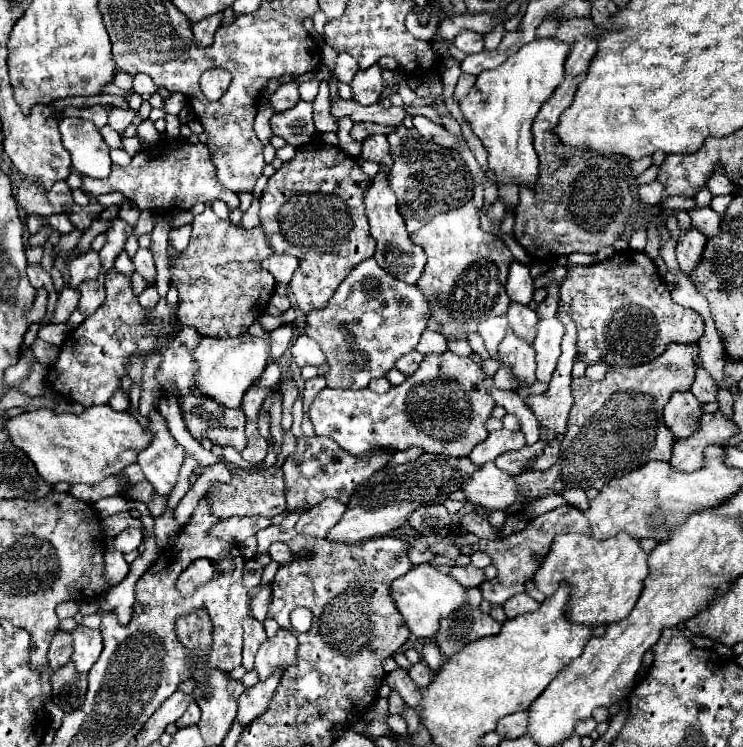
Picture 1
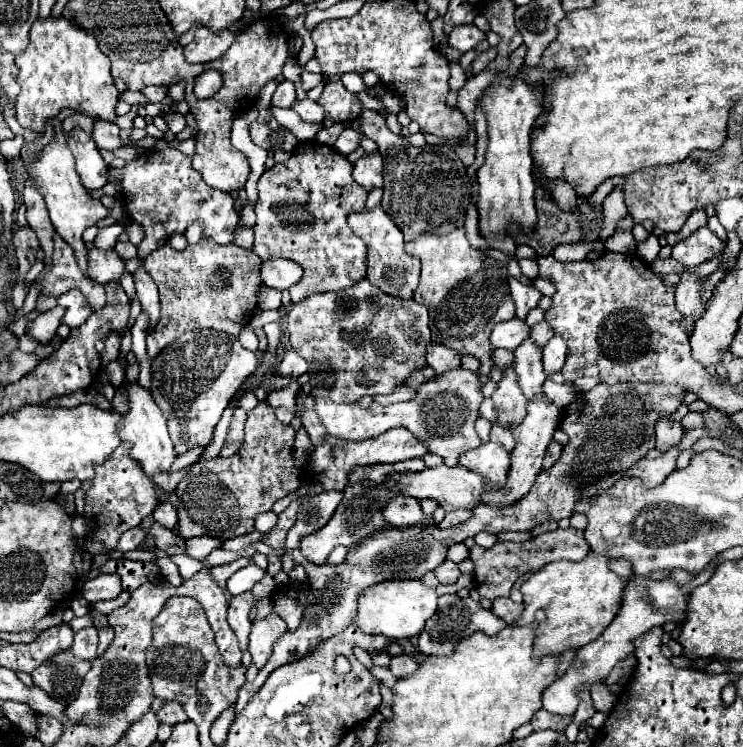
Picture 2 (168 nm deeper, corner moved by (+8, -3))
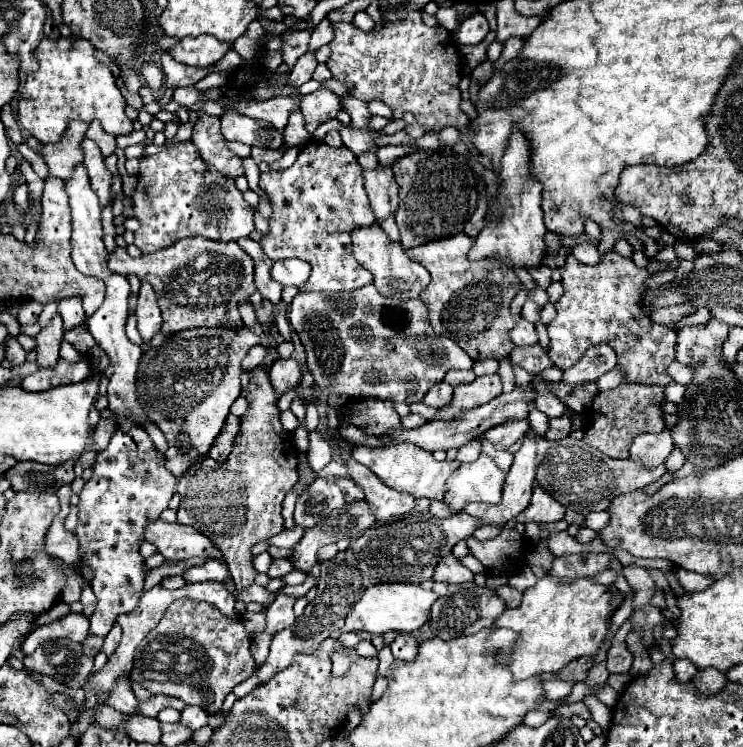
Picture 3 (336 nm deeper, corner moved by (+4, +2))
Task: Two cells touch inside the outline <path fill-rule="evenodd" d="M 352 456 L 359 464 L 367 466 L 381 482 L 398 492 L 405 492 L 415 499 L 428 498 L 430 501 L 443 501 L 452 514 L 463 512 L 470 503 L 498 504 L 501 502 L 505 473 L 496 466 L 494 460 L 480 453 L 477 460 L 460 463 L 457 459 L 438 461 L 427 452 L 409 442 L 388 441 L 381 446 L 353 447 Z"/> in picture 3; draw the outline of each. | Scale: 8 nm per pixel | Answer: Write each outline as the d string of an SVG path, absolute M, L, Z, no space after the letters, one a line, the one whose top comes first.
M388 441L377 447L358 445L353 447L352 456L389 488L405 492L415 499L428 498L430 501L443 501L446 479L460 466L457 459L438 461L431 452L403 441Z
M480 453L477 460L460 463L446 479L443 504L452 514L463 512L470 503L498 504L501 502L505 473L494 460Z

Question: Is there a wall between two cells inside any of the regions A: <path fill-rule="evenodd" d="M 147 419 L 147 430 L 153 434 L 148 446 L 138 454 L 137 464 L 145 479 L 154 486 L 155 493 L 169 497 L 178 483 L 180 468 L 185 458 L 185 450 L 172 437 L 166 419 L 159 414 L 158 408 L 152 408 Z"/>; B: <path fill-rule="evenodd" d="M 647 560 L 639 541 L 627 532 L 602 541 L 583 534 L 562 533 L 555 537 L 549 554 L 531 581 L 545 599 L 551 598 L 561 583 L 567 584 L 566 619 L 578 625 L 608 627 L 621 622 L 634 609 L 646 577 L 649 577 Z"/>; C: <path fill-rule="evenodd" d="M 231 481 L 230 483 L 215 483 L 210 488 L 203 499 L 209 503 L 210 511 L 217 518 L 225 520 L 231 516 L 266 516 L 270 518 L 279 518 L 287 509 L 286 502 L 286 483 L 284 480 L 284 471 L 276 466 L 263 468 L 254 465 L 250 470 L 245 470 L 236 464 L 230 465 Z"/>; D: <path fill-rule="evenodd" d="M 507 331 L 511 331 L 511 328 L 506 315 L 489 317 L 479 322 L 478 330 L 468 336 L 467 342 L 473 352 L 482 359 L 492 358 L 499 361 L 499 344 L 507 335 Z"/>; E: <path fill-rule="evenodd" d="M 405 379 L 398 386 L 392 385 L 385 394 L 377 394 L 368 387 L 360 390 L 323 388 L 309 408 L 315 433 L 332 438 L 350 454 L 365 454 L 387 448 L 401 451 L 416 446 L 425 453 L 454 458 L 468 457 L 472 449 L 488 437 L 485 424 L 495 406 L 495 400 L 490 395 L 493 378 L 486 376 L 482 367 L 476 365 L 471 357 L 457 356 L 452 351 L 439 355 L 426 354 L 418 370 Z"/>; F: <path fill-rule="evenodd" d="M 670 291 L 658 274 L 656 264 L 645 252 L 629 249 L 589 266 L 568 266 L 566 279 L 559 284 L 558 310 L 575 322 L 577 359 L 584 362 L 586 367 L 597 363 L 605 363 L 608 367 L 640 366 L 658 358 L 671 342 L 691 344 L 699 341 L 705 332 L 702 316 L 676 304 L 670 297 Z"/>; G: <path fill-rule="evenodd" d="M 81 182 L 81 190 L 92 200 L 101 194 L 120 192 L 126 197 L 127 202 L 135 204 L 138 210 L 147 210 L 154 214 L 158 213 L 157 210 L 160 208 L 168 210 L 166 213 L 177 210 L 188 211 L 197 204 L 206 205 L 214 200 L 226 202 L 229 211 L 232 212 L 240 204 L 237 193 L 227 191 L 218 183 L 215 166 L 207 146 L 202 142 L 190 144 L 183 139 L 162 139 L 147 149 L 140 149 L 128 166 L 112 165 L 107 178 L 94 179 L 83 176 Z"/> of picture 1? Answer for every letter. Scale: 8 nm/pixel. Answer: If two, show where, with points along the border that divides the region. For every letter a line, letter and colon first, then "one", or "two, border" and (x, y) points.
A: one
B: one
C: one
D: two, border (477, 330), (484, 342), (484, 347), (491, 357)
E: one
F: one
G: one

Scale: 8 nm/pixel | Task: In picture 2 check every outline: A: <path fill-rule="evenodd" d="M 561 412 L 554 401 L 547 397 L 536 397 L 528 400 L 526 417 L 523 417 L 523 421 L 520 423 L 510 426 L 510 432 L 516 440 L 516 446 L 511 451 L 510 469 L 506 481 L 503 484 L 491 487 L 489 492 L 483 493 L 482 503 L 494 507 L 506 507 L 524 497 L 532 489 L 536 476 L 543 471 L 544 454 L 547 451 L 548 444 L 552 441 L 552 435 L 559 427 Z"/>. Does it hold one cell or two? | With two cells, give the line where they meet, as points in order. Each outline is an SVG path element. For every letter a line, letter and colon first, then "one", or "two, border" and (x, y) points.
A: one

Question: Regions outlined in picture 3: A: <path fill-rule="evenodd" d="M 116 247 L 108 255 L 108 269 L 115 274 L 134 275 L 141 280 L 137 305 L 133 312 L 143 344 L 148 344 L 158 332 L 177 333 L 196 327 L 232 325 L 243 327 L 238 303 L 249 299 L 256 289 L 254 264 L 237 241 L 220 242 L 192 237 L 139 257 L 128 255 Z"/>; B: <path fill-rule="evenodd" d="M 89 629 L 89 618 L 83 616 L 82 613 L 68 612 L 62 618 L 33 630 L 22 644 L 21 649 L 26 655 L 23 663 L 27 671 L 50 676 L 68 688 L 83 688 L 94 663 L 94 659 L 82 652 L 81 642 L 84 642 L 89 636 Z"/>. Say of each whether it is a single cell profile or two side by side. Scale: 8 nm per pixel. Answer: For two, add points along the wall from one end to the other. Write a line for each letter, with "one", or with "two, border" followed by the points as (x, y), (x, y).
A: two, border (141, 283), (147, 282), (157, 299), (157, 306), (162, 319), (161, 330)
B: two, border (80, 643), (65, 637), (51, 639), (43, 641), (26, 655)

